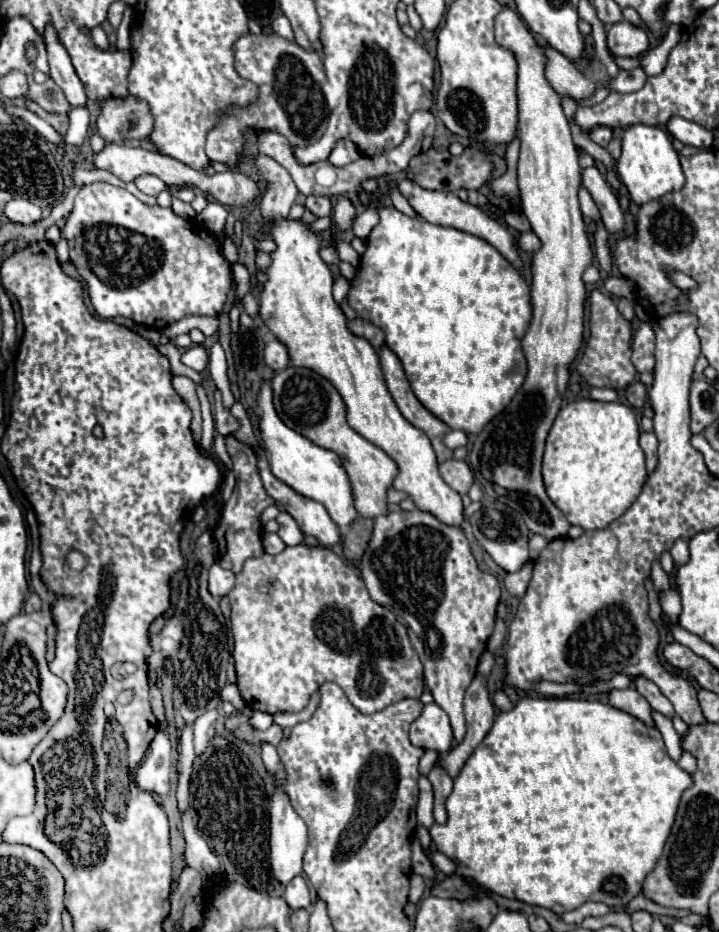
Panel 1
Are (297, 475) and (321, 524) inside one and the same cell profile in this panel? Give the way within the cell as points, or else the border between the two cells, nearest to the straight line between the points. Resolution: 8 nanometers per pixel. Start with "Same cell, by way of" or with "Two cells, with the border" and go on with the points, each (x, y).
Two cells, with the border (262, 447), (267, 453), (271, 472), (281, 482), (295, 490), (297, 494), (323, 504), (333, 522), (338, 524), (340, 529), (343, 530)

